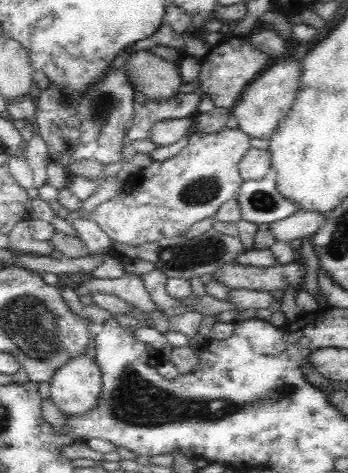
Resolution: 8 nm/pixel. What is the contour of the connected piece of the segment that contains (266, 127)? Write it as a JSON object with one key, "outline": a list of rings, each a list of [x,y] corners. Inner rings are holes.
{"outline":[[[297,42],[288,58],[276,59],[262,71],[240,96],[240,100],[234,104],[232,114],[238,121],[238,128],[243,130],[251,138],[269,139],[283,118],[288,116],[294,104],[301,77],[301,63],[306,52],[309,52],[310,44]]]}

